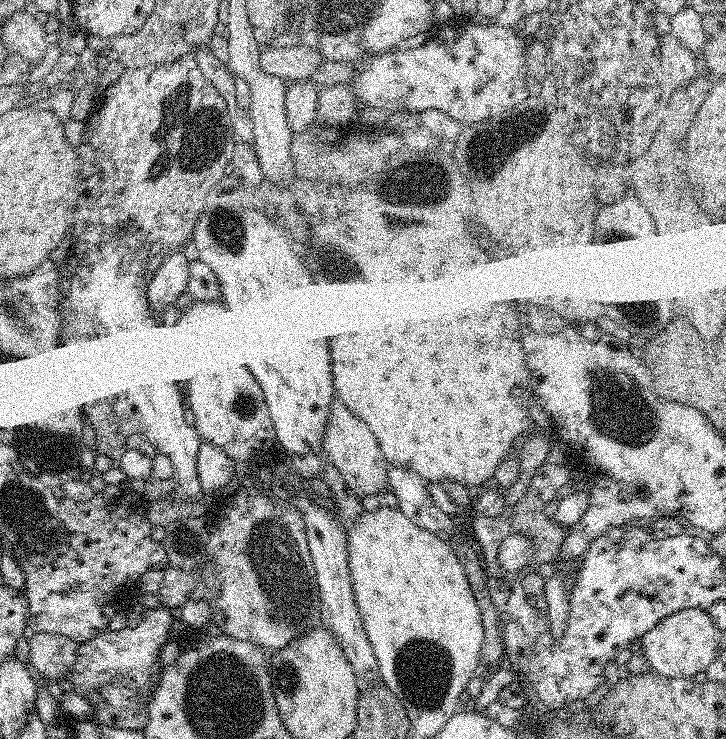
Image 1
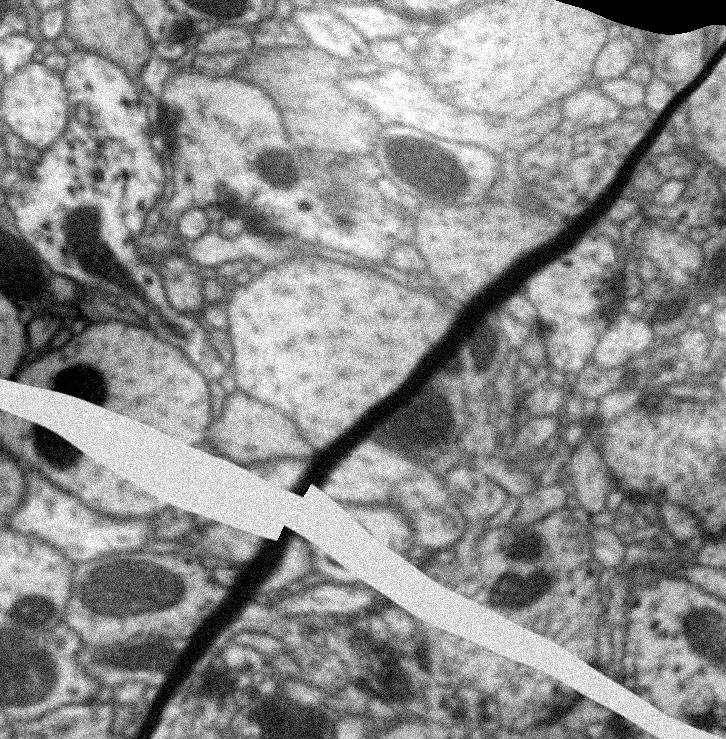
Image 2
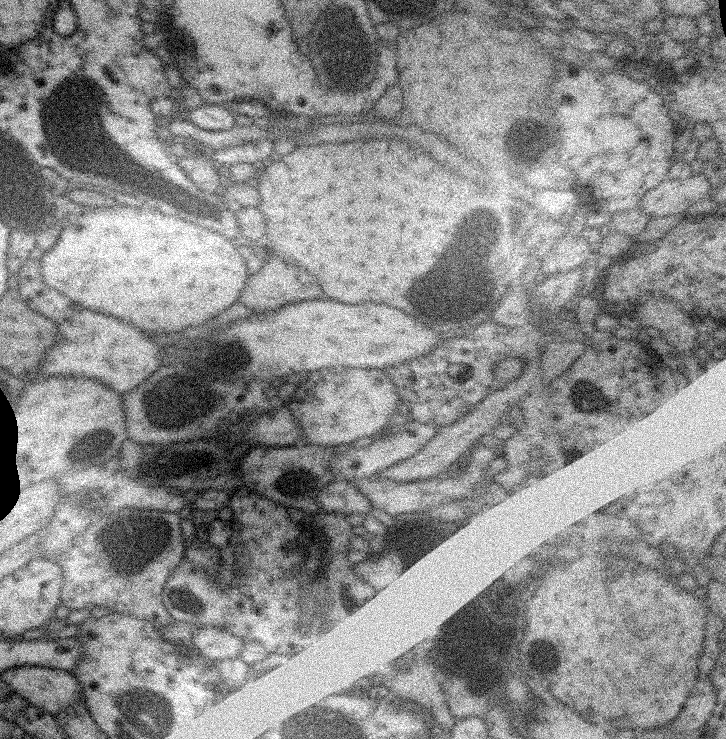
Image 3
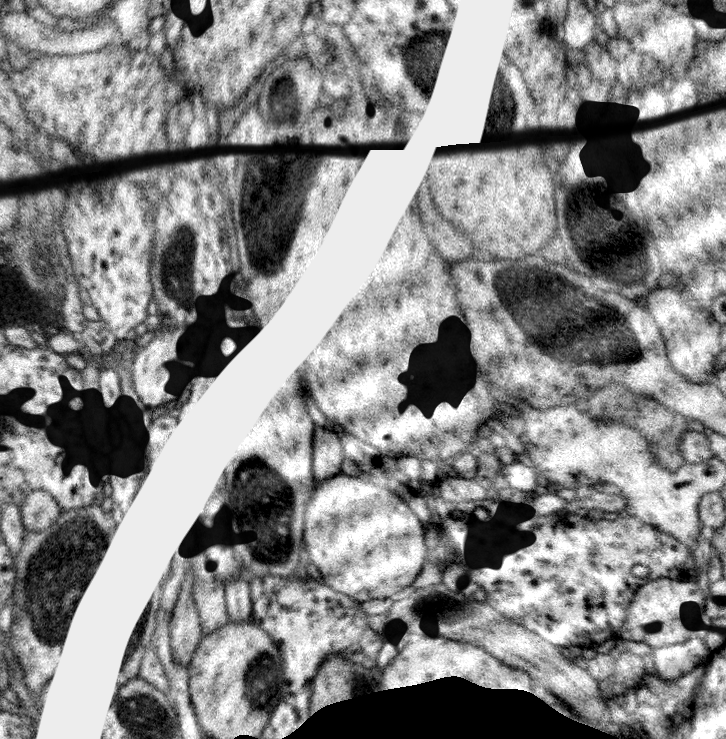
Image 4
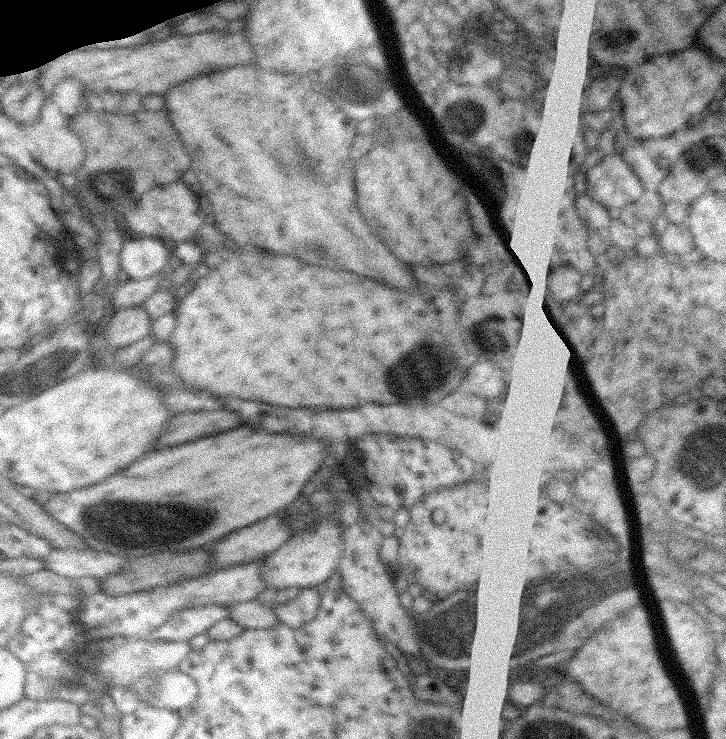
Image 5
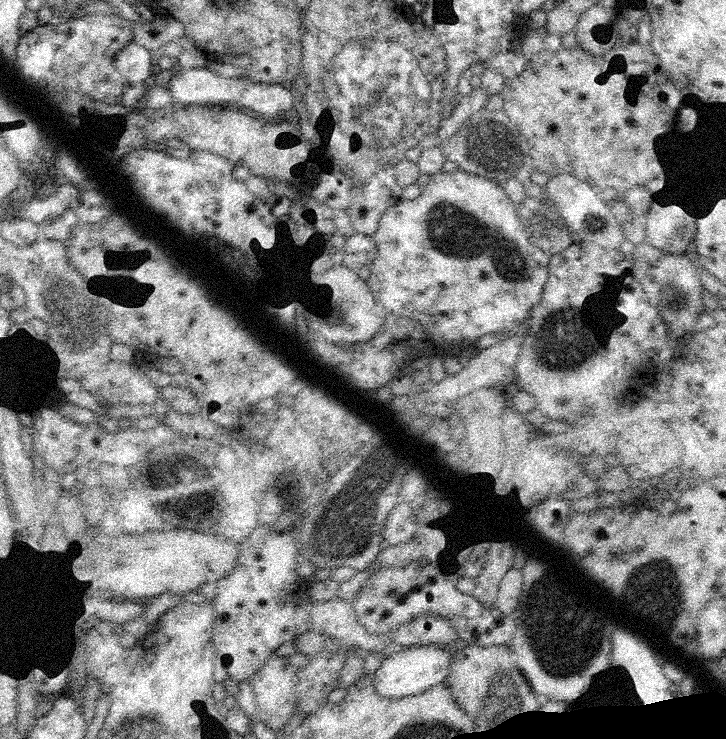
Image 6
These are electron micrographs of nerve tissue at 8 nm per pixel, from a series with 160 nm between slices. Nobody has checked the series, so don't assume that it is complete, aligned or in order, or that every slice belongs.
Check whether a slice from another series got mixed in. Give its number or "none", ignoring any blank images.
6

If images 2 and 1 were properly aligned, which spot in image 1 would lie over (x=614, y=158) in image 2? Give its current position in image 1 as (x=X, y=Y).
(x=617, y=66)

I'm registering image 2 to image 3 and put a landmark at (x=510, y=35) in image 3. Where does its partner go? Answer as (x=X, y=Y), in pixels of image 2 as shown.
(x=533, y=231)

